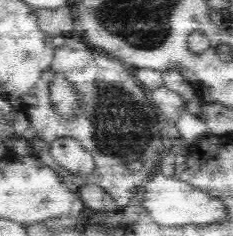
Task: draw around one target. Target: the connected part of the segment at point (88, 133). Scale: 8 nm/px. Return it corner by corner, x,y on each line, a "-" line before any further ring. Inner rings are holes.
66,36
64,38
64,46
62,48
54,48
54,60
50,64
50,68
40,76
38,86
26,94
22,98
22,112
26,114
30,128
34,128
36,136
30,142
30,156
38,156
46,166
56,170
56,176
66,184
66,188
72,190
80,190
82,186
98,186
100,190
106,190
106,194
118,204
118,210
128,208
132,202
136,202
136,194
140,192
140,186
146,186
156,174
156,170
160,170
160,160
162,156
166,156
166,146
162,146
162,134
160,134
160,120
162,116
158,114
156,106
152,104
152,100
146,98
146,92
142,88
142,84
138,82
134,72
128,72
124,68
126,64
122,64
120,60
116,60
114,56
106,56
96,48
90,48
90,44
86,44
80,36
-
54,82
68,82
68,86
72,86
72,94
74,100
78,102
78,108
74,112
58,112
54,106
54,94
50,92
50,86
54,86
-
58,138
74,138
78,140
96,160
96,170
88,176
88,178
80,178
80,176
72,176
72,174
64,174
62,166
54,160
50,146
54,140

